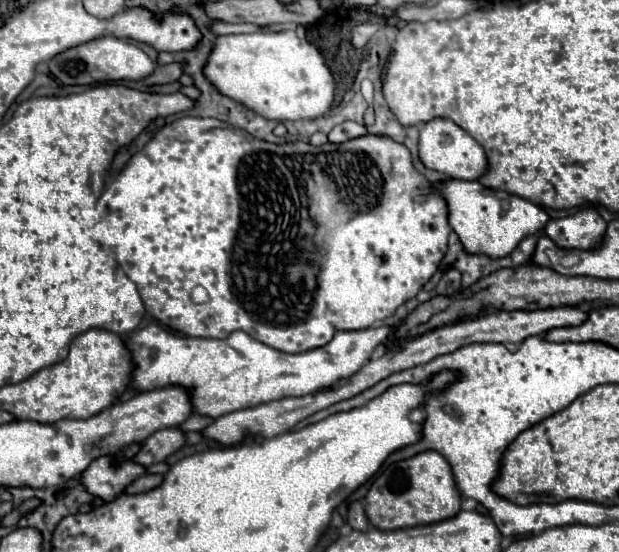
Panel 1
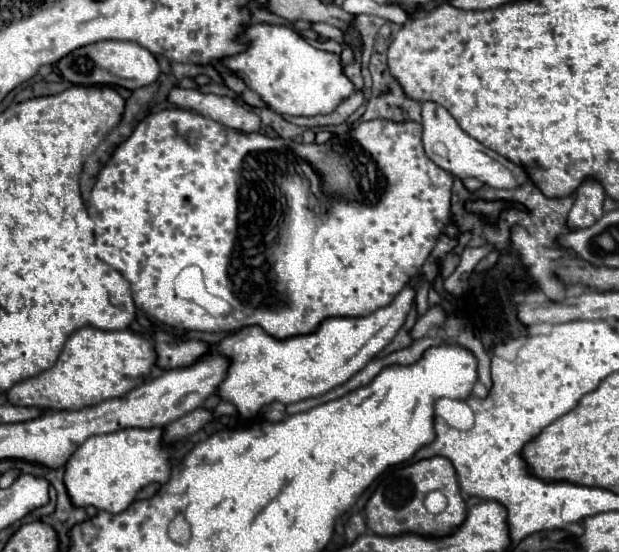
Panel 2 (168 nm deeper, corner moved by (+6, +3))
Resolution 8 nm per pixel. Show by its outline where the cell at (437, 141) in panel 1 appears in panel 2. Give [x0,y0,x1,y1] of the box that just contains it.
[422,102,528,188]

